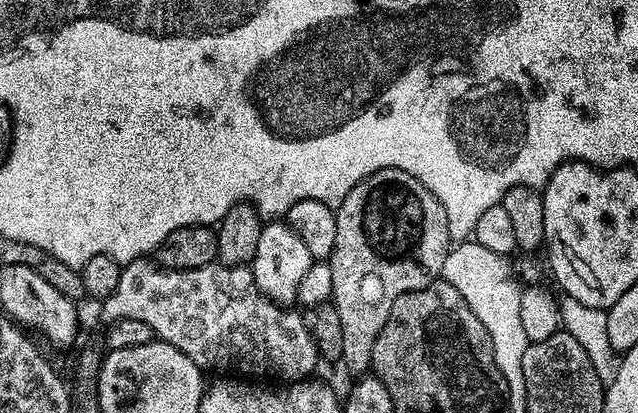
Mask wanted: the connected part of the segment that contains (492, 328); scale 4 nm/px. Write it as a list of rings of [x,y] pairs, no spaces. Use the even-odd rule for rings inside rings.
[[[461,240],[450,249],[447,260],[443,260],[441,278],[451,284],[463,300],[467,300],[471,312],[479,316],[479,324],[487,328],[487,336],[491,336],[491,348],[495,352],[495,364],[499,372],[503,372],[503,380],[507,380],[509,397],[516,397],[524,386],[523,352],[527,351],[530,340],[520,316],[523,290],[521,286],[517,287],[515,266],[513,270],[509,261],[506,255],[491,252],[491,248],[483,248],[483,244],[475,240]]]

